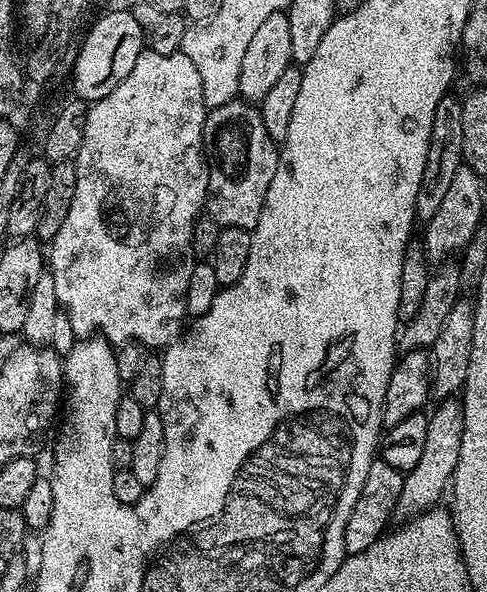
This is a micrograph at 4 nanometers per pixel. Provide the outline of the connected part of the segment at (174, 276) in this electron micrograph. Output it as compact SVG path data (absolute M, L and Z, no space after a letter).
M145 50L137 58L137 66L133 66L133 70L129 70L129 78L125 78L125 82L121 82L117 86L117 90L113 90L113 94L105 94L105 98L94 101L88 107L87 121L85 122L85 130L81 138L81 150L75 155L75 169L77 170L77 190L73 190L73 206L69 206L69 215L65 218L65 222L61 225L61 230L57 230L54 240L49 244L49 271L53 278L53 286L57 292L59 299L59 307L67 314L69 322L72 323L72 328L75 331L76 337L91 338L96 334L101 334L102 339L109 341L113 346L120 346L130 340L135 340L137 343L143 344L147 350L163 350L172 340L176 339L184 331L185 317L187 316L187 307L185 306L185 298L189 290L189 274L195 269L197 257L195 251L191 249L193 242L193 226L199 220L199 217L204 215L205 205L207 203L207 162L203 150L203 127L207 121L208 109L203 103L203 95L201 94L201 78L197 75L197 66L193 66L193 62L189 62L186 54L180 50L173 54L157 54L150 50Z

